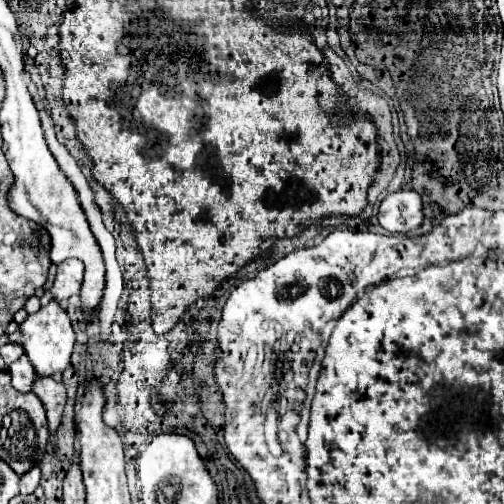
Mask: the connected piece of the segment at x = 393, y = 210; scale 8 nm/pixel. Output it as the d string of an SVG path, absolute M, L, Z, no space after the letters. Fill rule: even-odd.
M398 190L388 194L378 208L378 222L388 232L408 234L424 220L422 200L414 190Z

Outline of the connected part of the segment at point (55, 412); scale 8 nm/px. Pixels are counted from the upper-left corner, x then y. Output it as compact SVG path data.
M42 378L34 382L32 392L42 400L46 416L48 416L48 430L50 430L50 444L56 448L56 428L60 426L62 410L66 404L66 388L62 382L56 382L54 378Z

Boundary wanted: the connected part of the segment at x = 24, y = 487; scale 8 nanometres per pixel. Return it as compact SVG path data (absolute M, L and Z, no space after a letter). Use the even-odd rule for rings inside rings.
M34 466L26 476L20 478L20 494L32 494L40 486L40 468Z

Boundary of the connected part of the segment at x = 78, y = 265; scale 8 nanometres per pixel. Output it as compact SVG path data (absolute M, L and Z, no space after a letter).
M64 260L58 264L58 272L54 278L54 284L50 288L56 302L64 302L70 296L78 294L78 288L82 286L82 262L80 260Z

